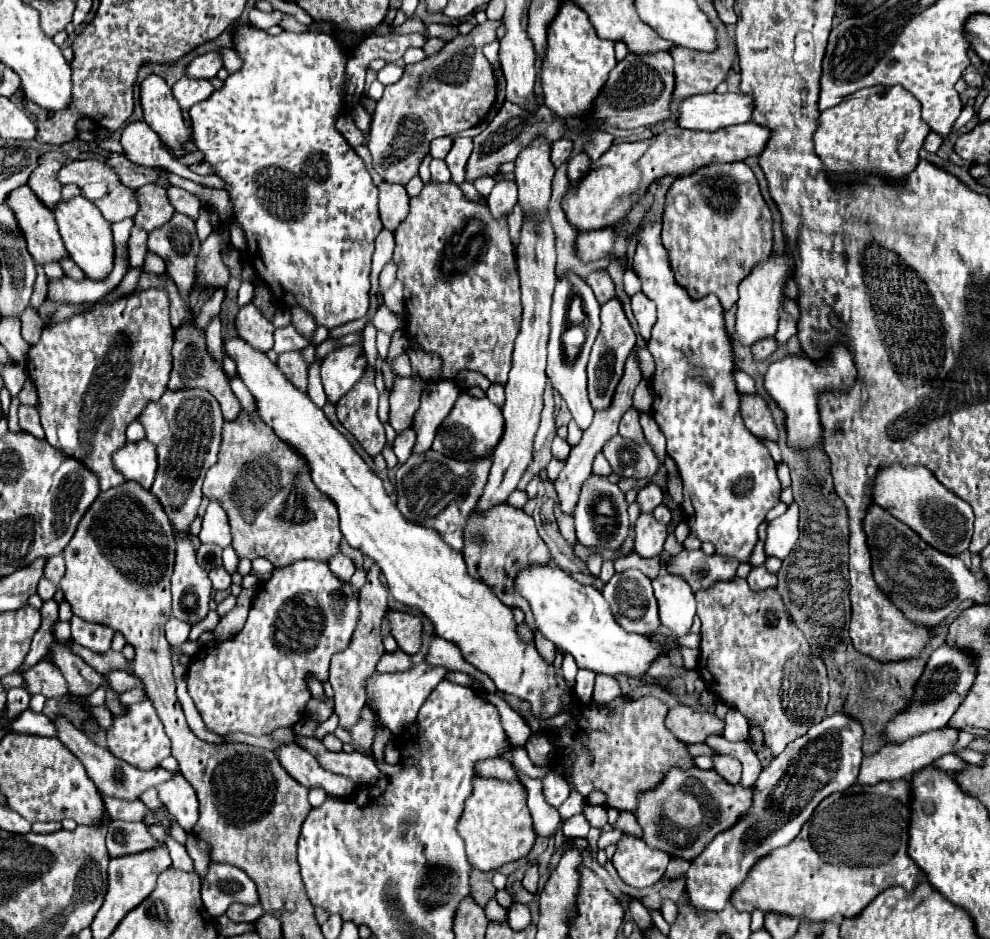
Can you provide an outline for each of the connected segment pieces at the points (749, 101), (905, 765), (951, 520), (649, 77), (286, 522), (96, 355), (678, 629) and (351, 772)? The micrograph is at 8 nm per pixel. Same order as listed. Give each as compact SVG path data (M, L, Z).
M709 92L683 100L679 108L679 126L689 130L707 130L749 122L753 114L753 96L743 92Z
M947 726L947 728L941 728L941 730L919 734L917 738L909 738L909 742L897 742L897 746L883 746L875 754L863 758L861 770L859 770L859 776L857 776L855 784L873 786L873 784L883 782L883 780L905 778L905 776L909 776L909 774L933 764L943 754L951 754L951 750L953 750L953 746L957 742L957 736L959 736L959 730Z
M889 464L881 468L873 484L873 502L893 514L919 534L929 546L957 556L969 548L973 534L973 510L971 506L947 490L925 466L901 466Z
M657 52L635 56L627 54L625 60L617 62L605 88L601 90L599 98L595 100L593 116L601 120L601 126L615 126L615 128L639 128L657 124L661 120L671 118L671 102L673 102L673 88L675 88L675 72L673 72L673 58L671 54Z
M241 412L241 416L235 422L225 422L219 462L211 470L207 470L203 494L209 500L219 502L227 512L233 548L239 558L267 558L269 562L273 562L275 568L281 568L303 558L327 562L333 554L339 552L341 530L335 504L313 486L305 460L297 452L293 452L285 442L281 442L273 434L273 430L261 422L257 412L255 420L249 420L249 416Z
M135 292L113 304L95 304L85 314L45 328L39 344L27 354L27 372L39 394L45 440L89 466L99 478L101 492L125 482L111 458L125 446L127 424L149 402L163 396L173 368L169 302L165 296L155 296L155 300L143 300L141 306L139 296Z
M661 574L653 580L661 624L677 636L687 636L695 618L695 596L681 576Z
M297 736L297 742L301 746L305 746L317 760L319 764L325 768L325 770L333 770L335 774L341 774L341 776L347 776L351 778L355 784L361 784L361 782L371 782L377 778L379 774L379 768L375 766L375 762L371 760L371 756L363 756L359 752L353 752L353 754L347 754L347 752L329 752L319 740L315 738L303 738L303 736Z

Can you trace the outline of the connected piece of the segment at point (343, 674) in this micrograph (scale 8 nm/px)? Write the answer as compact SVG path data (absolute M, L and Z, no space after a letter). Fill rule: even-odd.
M373 564L367 572L367 582L361 588L359 594L359 608L361 608L361 616L359 616L359 626L353 634L353 640L349 644L347 650L343 650L341 654L333 656L331 662L331 686L333 686L333 704L335 704L335 714L339 716L339 728L343 730L351 730L353 722L357 722L361 708L365 706L367 698L365 698L365 678L369 678L369 674L375 672L375 666L379 662L379 658L383 656L383 642L381 642L381 624L383 624L383 616L387 612L387 598L389 592L387 588L381 584L379 580L381 576L381 568L377 564Z

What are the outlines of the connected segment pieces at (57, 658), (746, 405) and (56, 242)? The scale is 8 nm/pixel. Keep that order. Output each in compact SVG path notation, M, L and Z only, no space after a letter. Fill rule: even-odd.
M55 642L49 644L47 654L53 654L51 662L63 672L67 684L69 684L69 694L75 696L87 696L95 688L103 686L105 680L103 676L87 666L79 656L75 656L71 650L65 650L65 646L55 646Z
M741 396L741 414L747 430L759 440L777 442L779 432L775 428L771 410L761 396Z
M29 186L17 188L7 198L7 204L15 212L27 240L27 250L37 264L61 262L67 256L61 236L57 234L57 224L53 222L53 212L41 204Z

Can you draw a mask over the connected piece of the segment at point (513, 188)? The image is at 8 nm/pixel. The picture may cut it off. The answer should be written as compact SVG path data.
M499 180L487 198L493 218L505 218L517 204L517 184L513 180Z

